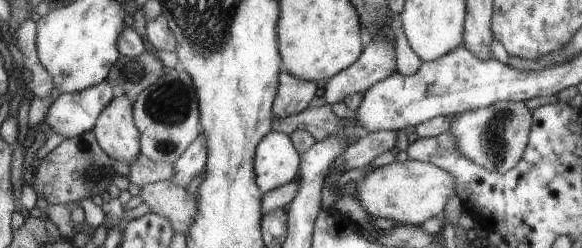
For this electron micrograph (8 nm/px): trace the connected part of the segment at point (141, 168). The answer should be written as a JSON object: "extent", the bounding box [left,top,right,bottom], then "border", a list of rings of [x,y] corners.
{"extent":[127,154,175,187],"border":[[[143,154],[138,156],[136,162],[127,166],[127,178],[139,187],[171,179],[174,173],[175,166],[173,163],[153,162]]]}

